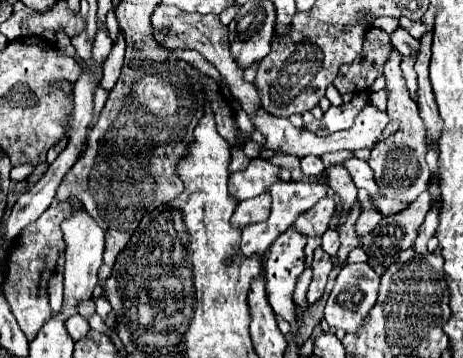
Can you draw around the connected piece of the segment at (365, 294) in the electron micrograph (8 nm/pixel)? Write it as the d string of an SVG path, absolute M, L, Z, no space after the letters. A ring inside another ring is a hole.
M346 263L340 269L336 285L326 301L324 319L332 329L342 329L346 333L360 331L364 327L364 319L368 317L370 309L378 299L378 289L380 289L380 275L368 263Z

